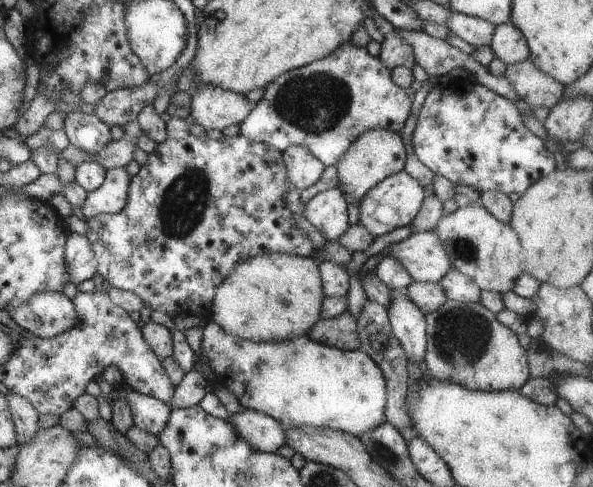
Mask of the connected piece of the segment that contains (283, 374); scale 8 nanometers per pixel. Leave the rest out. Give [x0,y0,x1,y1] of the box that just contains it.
[201,321,387,436]

